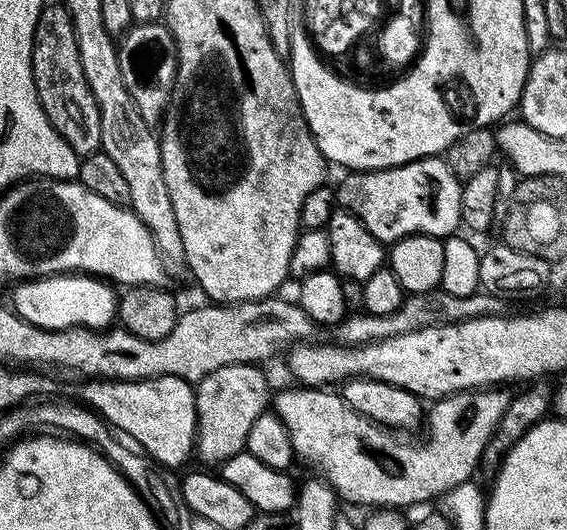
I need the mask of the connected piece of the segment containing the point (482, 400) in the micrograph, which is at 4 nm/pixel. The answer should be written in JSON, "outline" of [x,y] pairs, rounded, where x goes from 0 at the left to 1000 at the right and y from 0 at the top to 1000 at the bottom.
{"outline":[[[513,728],[489,745],[485,740],[483,781],[497,794],[497,802],[504,802],[524,860],[531,868],[545,866],[566,889],[559,891],[571,909],[586,919],[605,947],[608,942],[614,949],[644,949],[649,960],[714,960],[732,949],[755,949],[760,942],[774,943],[787,936],[804,917],[827,909],[841,894],[852,847],[905,751],[889,734],[848,734],[811,738],[804,745],[788,745],[785,753],[767,755],[751,775],[751,796],[744,806],[748,823],[732,828],[727,817],[649,791],[626,775],[591,736]]]}

